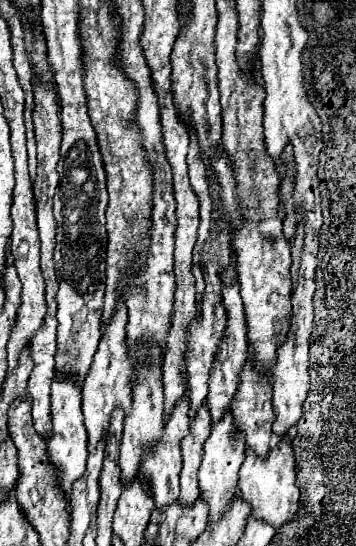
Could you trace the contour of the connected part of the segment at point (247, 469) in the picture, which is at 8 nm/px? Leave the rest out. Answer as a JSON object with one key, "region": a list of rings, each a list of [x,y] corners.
{"region":[[[282,439],[276,447],[272,447],[268,459],[260,459],[248,449],[246,461],[240,467],[238,487],[240,487],[240,499],[252,505],[252,517],[256,517],[258,521],[268,523],[274,529],[280,529],[282,525],[292,521],[300,509],[300,503],[298,503],[300,491],[296,487],[292,445],[286,439]]]}

